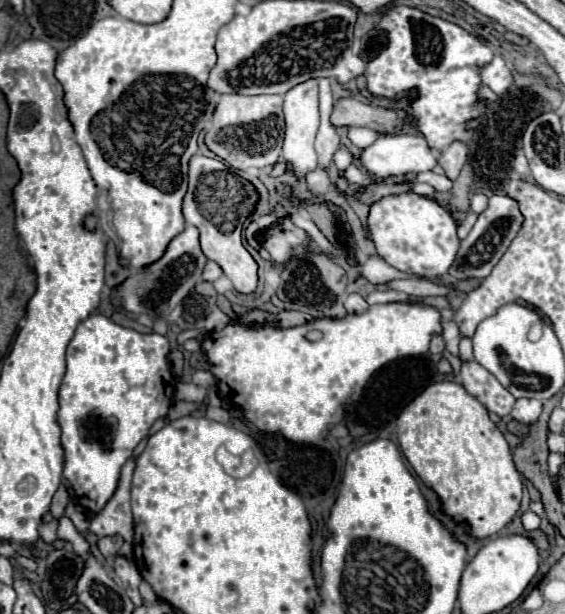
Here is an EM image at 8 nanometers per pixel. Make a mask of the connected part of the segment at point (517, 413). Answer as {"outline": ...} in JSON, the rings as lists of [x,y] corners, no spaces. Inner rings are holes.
{"outline":[[[520,398],[514,404],[512,418],[518,420],[518,422],[522,422],[522,424],[532,424],[532,422],[538,420],[540,412],[542,412],[542,402],[530,400],[530,398]]]}

